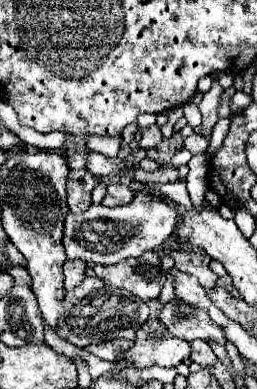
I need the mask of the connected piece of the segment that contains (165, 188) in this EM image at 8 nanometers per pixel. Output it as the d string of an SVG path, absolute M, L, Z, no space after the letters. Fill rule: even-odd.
M180 179L178 183L166 183L166 185L150 183L150 185L146 185L146 189L152 189L152 191L158 191L158 193L166 195L170 201L174 201L174 203L186 207L186 209L192 207L192 201L190 201L190 195L186 191L186 181L184 179Z

